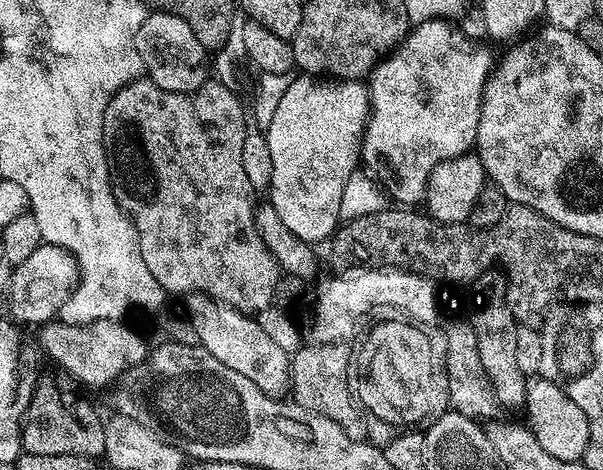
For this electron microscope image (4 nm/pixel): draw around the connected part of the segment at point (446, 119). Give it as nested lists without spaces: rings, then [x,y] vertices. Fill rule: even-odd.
[[[427,20],[415,25],[409,31],[406,39],[391,53],[392,72],[387,72],[384,66],[377,66],[370,73],[370,80],[376,83],[376,108],[372,132],[380,130],[380,138],[390,138],[398,146],[410,148],[410,172],[388,172],[400,188],[391,199],[400,206],[416,206],[425,199],[428,185],[428,173],[438,162],[449,160],[455,156],[463,156],[473,151],[478,132],[480,117],[480,99],[484,93],[484,83],[494,67],[494,56],[486,52],[477,41],[468,40],[455,23],[448,20]]]

